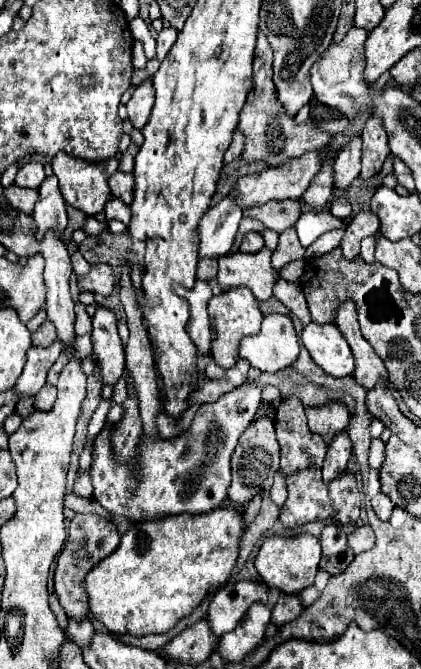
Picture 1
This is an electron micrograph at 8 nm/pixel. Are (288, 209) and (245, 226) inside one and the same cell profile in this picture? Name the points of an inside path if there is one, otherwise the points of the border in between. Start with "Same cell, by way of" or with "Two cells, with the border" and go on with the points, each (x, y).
Two cells, with the border (244, 217), (250, 217), (259, 220), (260, 222), (262, 222), (262, 224), (264, 224), (265, 227)

